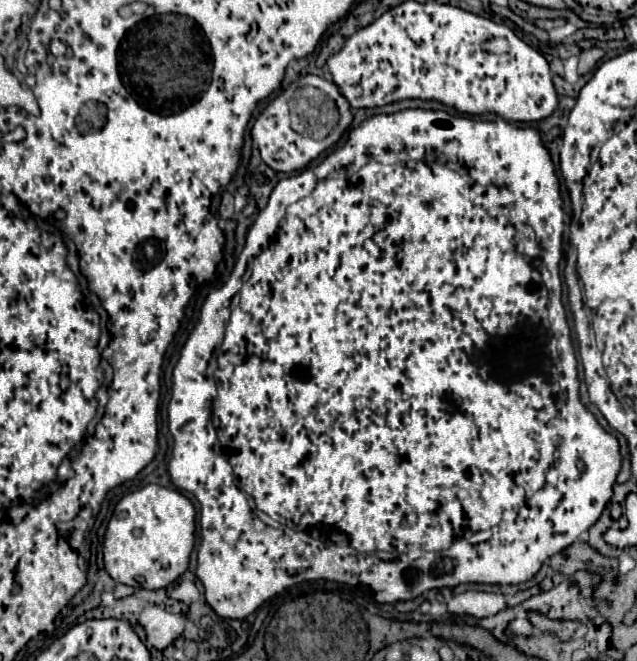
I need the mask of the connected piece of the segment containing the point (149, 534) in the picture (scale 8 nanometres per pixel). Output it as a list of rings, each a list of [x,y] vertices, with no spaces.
[[[145,485],[115,505],[103,539],[103,563],[113,581],[135,589],[161,589],[175,581],[189,563],[195,543],[195,507],[171,487]]]

